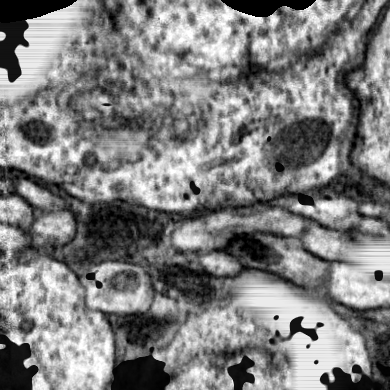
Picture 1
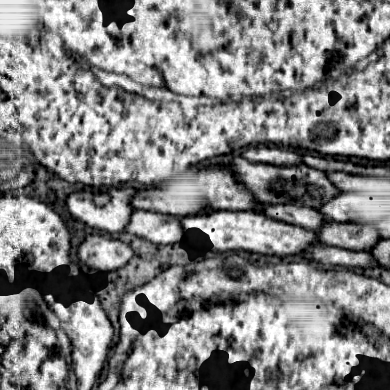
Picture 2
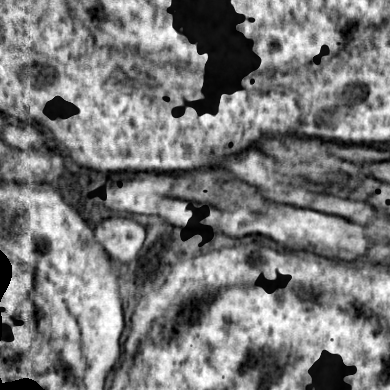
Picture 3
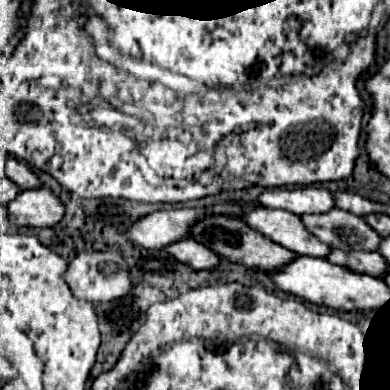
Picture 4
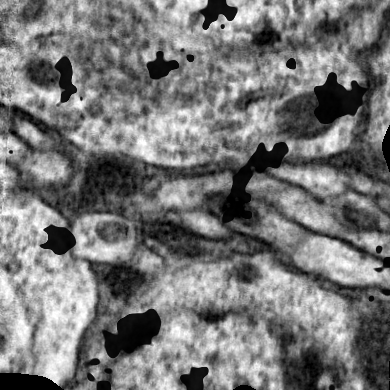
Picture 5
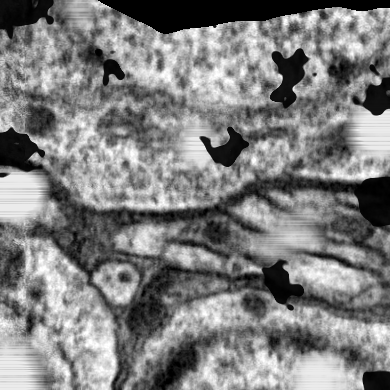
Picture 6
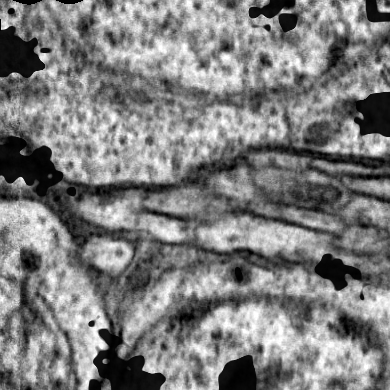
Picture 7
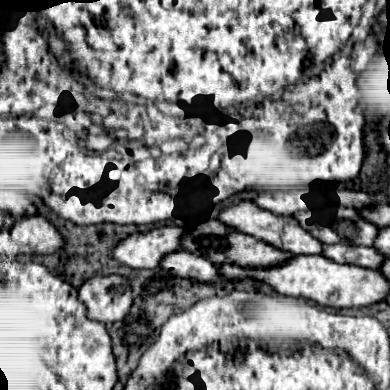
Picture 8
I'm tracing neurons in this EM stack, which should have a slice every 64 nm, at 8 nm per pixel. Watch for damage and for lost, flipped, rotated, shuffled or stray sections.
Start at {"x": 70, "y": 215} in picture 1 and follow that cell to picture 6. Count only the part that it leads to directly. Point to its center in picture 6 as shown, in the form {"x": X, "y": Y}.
{"x": 45, "y": 213}

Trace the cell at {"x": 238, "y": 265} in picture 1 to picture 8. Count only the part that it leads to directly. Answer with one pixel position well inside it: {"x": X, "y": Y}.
{"x": 186, "y": 265}

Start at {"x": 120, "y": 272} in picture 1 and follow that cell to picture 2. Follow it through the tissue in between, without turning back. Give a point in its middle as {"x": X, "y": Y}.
{"x": 102, "y": 253}

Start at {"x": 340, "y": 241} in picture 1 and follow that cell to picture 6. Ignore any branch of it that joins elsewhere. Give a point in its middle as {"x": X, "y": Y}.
{"x": 255, "y": 211}

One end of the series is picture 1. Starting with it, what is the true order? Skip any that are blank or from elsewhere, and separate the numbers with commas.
1, 5, 4, 8, 6, 3, 7, 2

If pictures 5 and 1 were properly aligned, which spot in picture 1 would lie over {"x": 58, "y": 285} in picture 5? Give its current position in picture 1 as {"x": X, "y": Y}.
{"x": 73, "y": 339}

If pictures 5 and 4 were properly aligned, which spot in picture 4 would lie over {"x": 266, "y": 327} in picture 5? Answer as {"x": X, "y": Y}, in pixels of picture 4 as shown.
{"x": 272, "y": 356}

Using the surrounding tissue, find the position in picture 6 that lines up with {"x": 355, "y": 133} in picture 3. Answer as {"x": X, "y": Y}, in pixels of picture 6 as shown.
{"x": 350, "y": 175}

